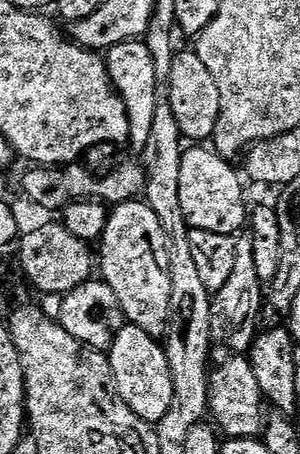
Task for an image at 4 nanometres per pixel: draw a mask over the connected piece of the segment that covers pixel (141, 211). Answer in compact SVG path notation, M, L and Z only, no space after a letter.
M138 199L116 204L110 210L99 247L99 251L97 249L97 265L100 270L103 268L102 280L119 293L117 301L121 303L124 318L130 324L148 331L166 330L173 320L171 306L173 283L170 273L171 243L167 238L165 227L162 226L157 214L150 208L146 200Z

